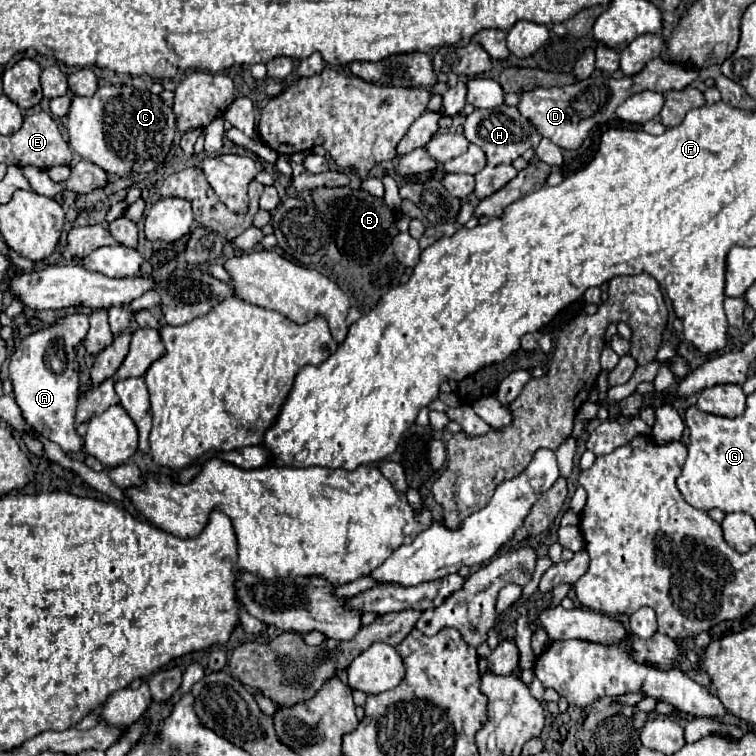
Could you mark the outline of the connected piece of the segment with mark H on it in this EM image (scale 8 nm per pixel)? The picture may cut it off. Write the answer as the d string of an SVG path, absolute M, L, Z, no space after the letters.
M497 106L489 110L477 108L473 114L467 116L465 124L465 136L469 142L477 144L485 154L487 154L487 164L497 166L497 164L511 164L515 158L519 158L527 148L535 148L541 140L541 134L519 114L515 106Z

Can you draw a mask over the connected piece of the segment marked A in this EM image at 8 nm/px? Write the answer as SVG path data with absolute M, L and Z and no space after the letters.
M67 314L51 326L39 328L19 340L9 364L9 378L13 382L15 400L23 418L45 438L57 442L63 452L79 452L81 438L75 432L75 408L79 398L79 362L77 346L89 330L87 314Z

